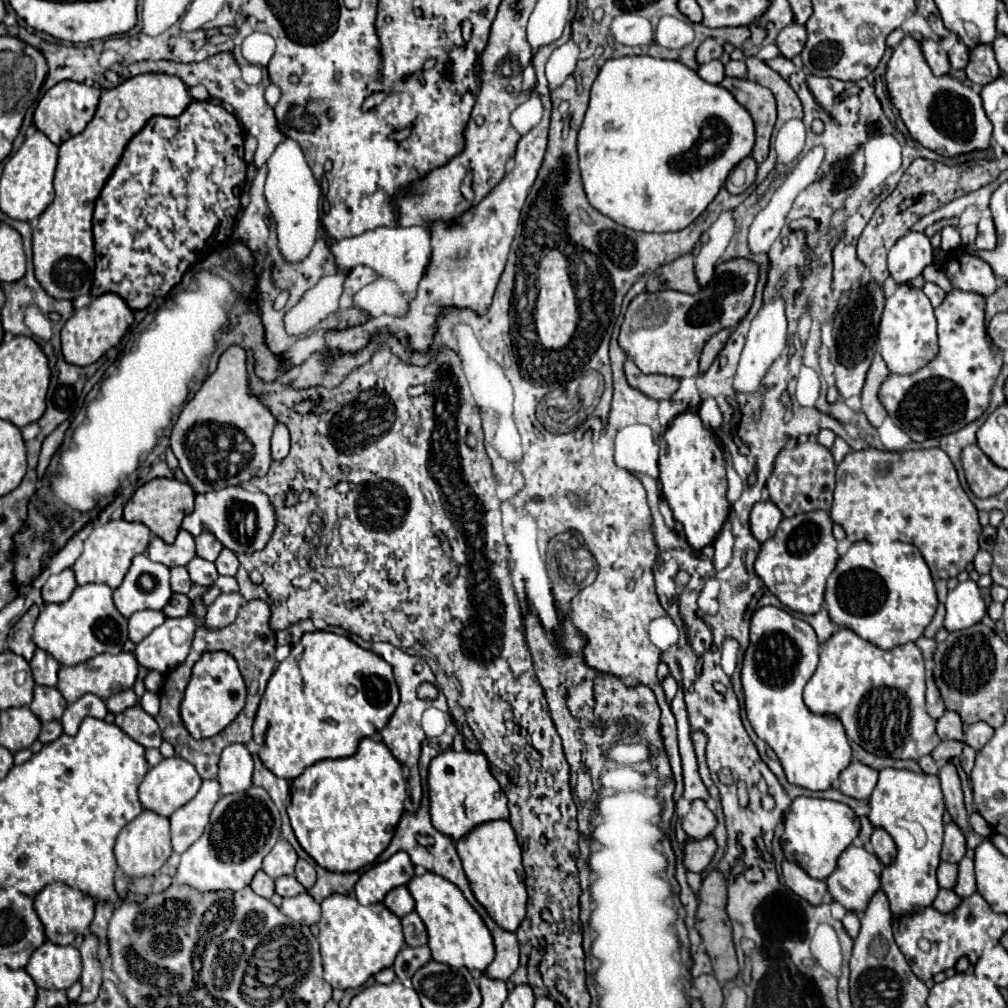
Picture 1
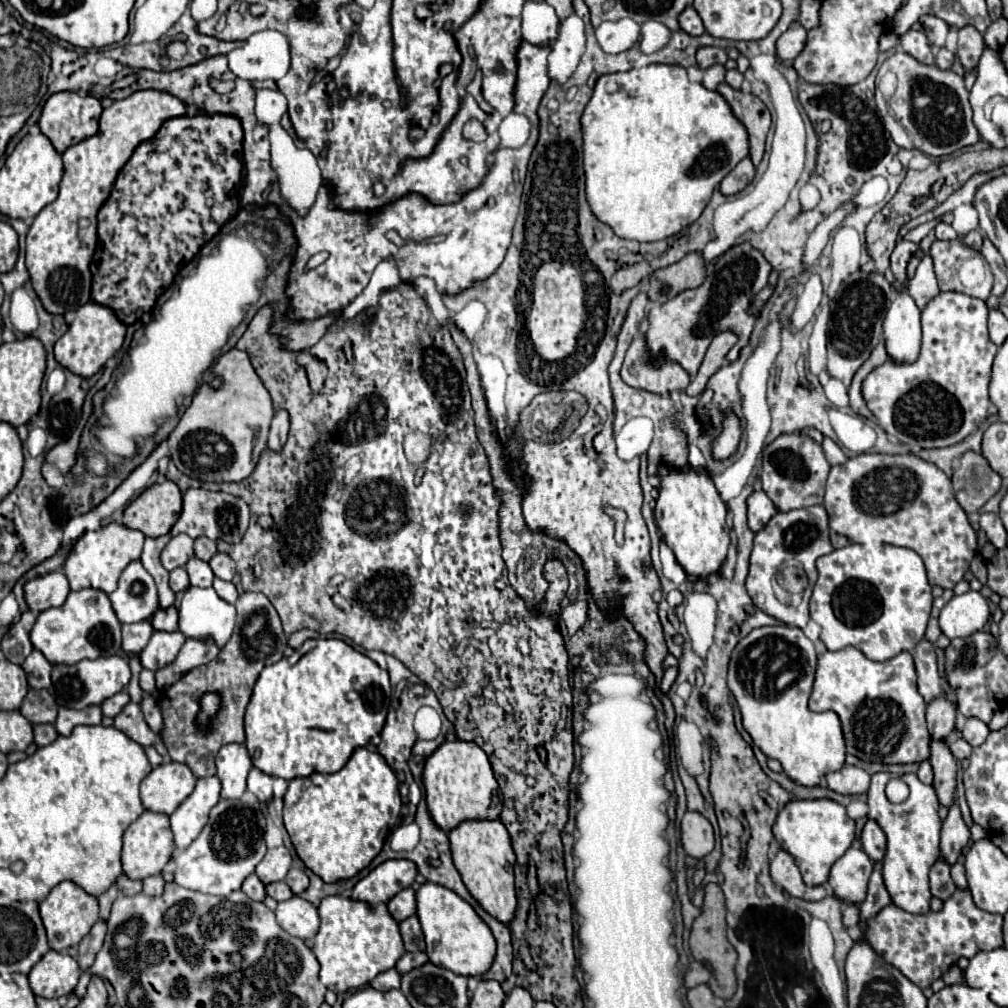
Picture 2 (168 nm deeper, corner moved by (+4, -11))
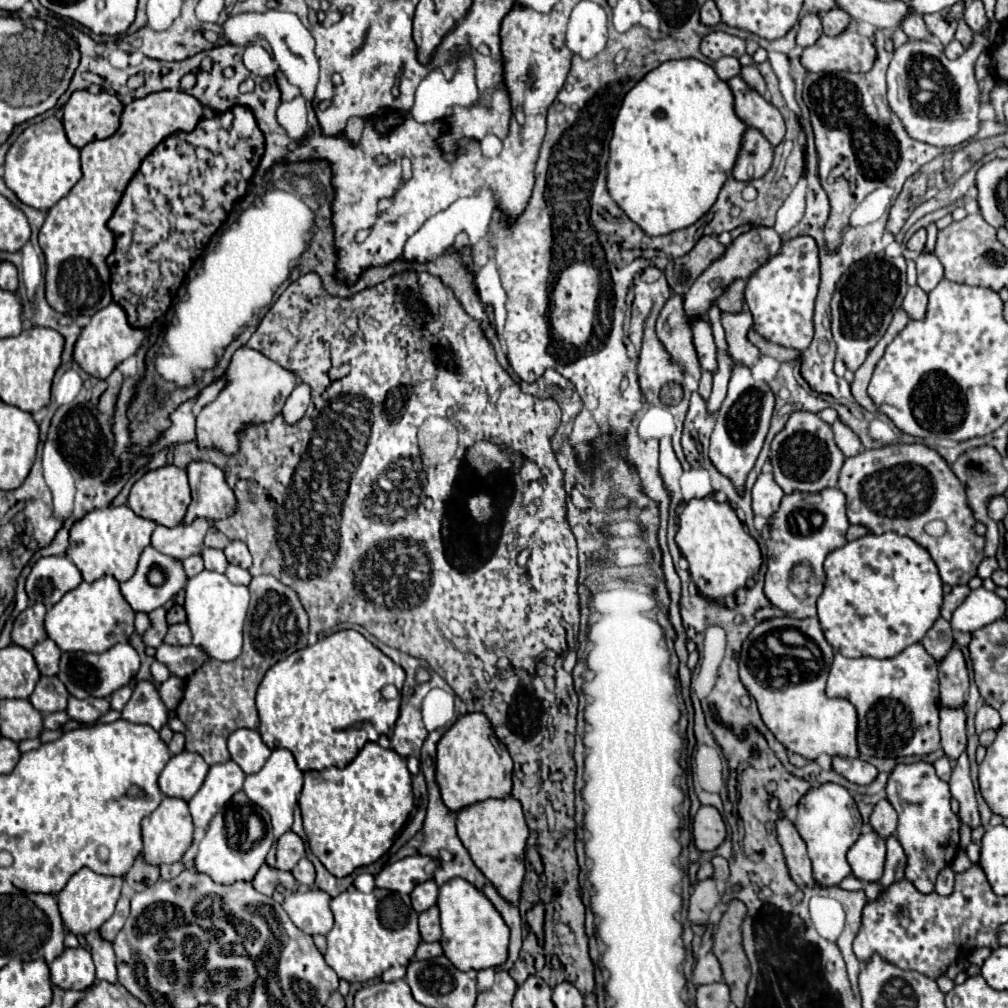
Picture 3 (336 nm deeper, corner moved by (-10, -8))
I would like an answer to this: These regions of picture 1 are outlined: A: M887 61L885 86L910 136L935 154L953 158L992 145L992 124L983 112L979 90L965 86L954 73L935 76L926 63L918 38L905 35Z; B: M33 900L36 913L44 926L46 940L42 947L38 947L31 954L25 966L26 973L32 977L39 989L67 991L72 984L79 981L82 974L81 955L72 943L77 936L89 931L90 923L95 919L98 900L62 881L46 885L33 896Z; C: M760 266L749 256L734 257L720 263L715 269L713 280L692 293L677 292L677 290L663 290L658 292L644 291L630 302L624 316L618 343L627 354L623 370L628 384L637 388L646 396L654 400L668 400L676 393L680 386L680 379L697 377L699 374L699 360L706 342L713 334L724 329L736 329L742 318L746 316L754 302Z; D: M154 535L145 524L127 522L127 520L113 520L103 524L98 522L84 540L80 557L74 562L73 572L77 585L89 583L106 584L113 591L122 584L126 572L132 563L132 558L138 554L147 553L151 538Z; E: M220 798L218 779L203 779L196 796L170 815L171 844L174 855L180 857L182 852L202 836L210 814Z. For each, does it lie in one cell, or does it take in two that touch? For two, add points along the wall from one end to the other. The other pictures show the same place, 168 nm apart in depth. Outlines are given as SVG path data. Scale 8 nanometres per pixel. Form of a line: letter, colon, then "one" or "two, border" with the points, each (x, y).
A: one
B: two, border (46, 939), (55, 943), (71, 945)
C: two, border (628, 357), (646, 373), (662, 373), (676, 376), (679, 379)
D: one
E: one

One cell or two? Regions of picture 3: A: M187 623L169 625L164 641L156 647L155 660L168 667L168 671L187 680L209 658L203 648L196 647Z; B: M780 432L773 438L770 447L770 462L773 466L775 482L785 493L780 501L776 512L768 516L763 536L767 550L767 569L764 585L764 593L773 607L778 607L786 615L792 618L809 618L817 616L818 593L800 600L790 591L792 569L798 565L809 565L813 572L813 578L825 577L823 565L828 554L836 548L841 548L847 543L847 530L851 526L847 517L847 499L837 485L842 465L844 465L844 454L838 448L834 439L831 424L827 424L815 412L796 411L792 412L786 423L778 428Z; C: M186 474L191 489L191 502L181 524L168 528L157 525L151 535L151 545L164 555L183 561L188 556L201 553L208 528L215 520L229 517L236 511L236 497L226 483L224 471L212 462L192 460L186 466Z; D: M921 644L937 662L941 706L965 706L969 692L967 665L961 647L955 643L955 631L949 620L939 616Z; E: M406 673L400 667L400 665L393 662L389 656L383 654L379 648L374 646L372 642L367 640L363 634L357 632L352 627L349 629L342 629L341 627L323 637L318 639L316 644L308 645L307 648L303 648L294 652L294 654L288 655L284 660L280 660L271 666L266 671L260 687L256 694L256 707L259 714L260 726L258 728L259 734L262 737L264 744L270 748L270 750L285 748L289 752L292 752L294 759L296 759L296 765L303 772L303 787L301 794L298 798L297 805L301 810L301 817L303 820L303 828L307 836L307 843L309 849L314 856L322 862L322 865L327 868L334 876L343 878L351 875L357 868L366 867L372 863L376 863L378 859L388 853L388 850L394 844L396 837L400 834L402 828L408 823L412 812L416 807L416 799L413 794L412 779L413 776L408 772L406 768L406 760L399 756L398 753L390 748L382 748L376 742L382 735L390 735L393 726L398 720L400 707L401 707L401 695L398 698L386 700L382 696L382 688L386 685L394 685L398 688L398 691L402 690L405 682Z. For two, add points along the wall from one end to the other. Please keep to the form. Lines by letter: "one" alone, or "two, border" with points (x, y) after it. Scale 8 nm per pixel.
A: two, border (163, 642), (172, 645), (187, 645), (191, 643)
B: two, border (837, 485), (825, 487), (814, 492), (795, 490), (785, 494)
C: two, border (183, 520), (187, 523), (194, 518), (200, 517), (211, 522)
D: two, border (955, 643), (947, 654), (937, 663)
E: two, border (375, 742), (368, 741), (342, 767), (332, 765), (323, 769), (307, 770), (303, 773)

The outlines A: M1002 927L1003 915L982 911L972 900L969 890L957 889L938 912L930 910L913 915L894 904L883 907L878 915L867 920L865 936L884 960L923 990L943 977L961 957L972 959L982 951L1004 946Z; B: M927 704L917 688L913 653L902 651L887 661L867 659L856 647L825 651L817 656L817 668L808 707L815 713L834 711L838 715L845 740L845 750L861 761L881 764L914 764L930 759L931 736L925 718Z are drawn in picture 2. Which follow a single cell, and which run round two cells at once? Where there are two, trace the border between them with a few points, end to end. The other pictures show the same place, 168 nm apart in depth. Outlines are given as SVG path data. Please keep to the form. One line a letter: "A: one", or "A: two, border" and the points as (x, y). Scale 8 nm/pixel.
A: one
B: one

